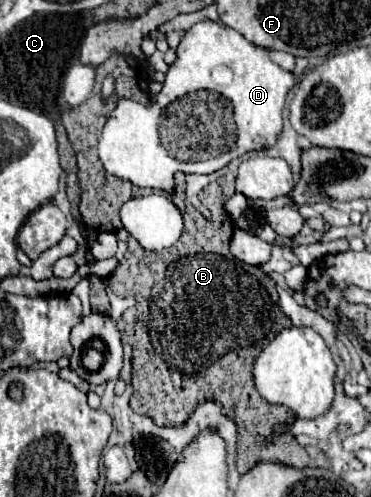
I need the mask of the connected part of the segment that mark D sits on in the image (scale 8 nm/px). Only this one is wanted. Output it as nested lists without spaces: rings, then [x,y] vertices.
[[[199,21],[181,39],[177,59],[167,71],[157,103],[151,107],[137,105],[137,101],[131,99],[121,99],[117,103],[99,139],[99,159],[111,175],[129,179],[138,187],[157,188],[172,194],[175,171],[213,173],[247,151],[273,147],[283,127],[283,105],[293,85],[293,73],[273,63],[267,49],[255,47],[227,25]]]

